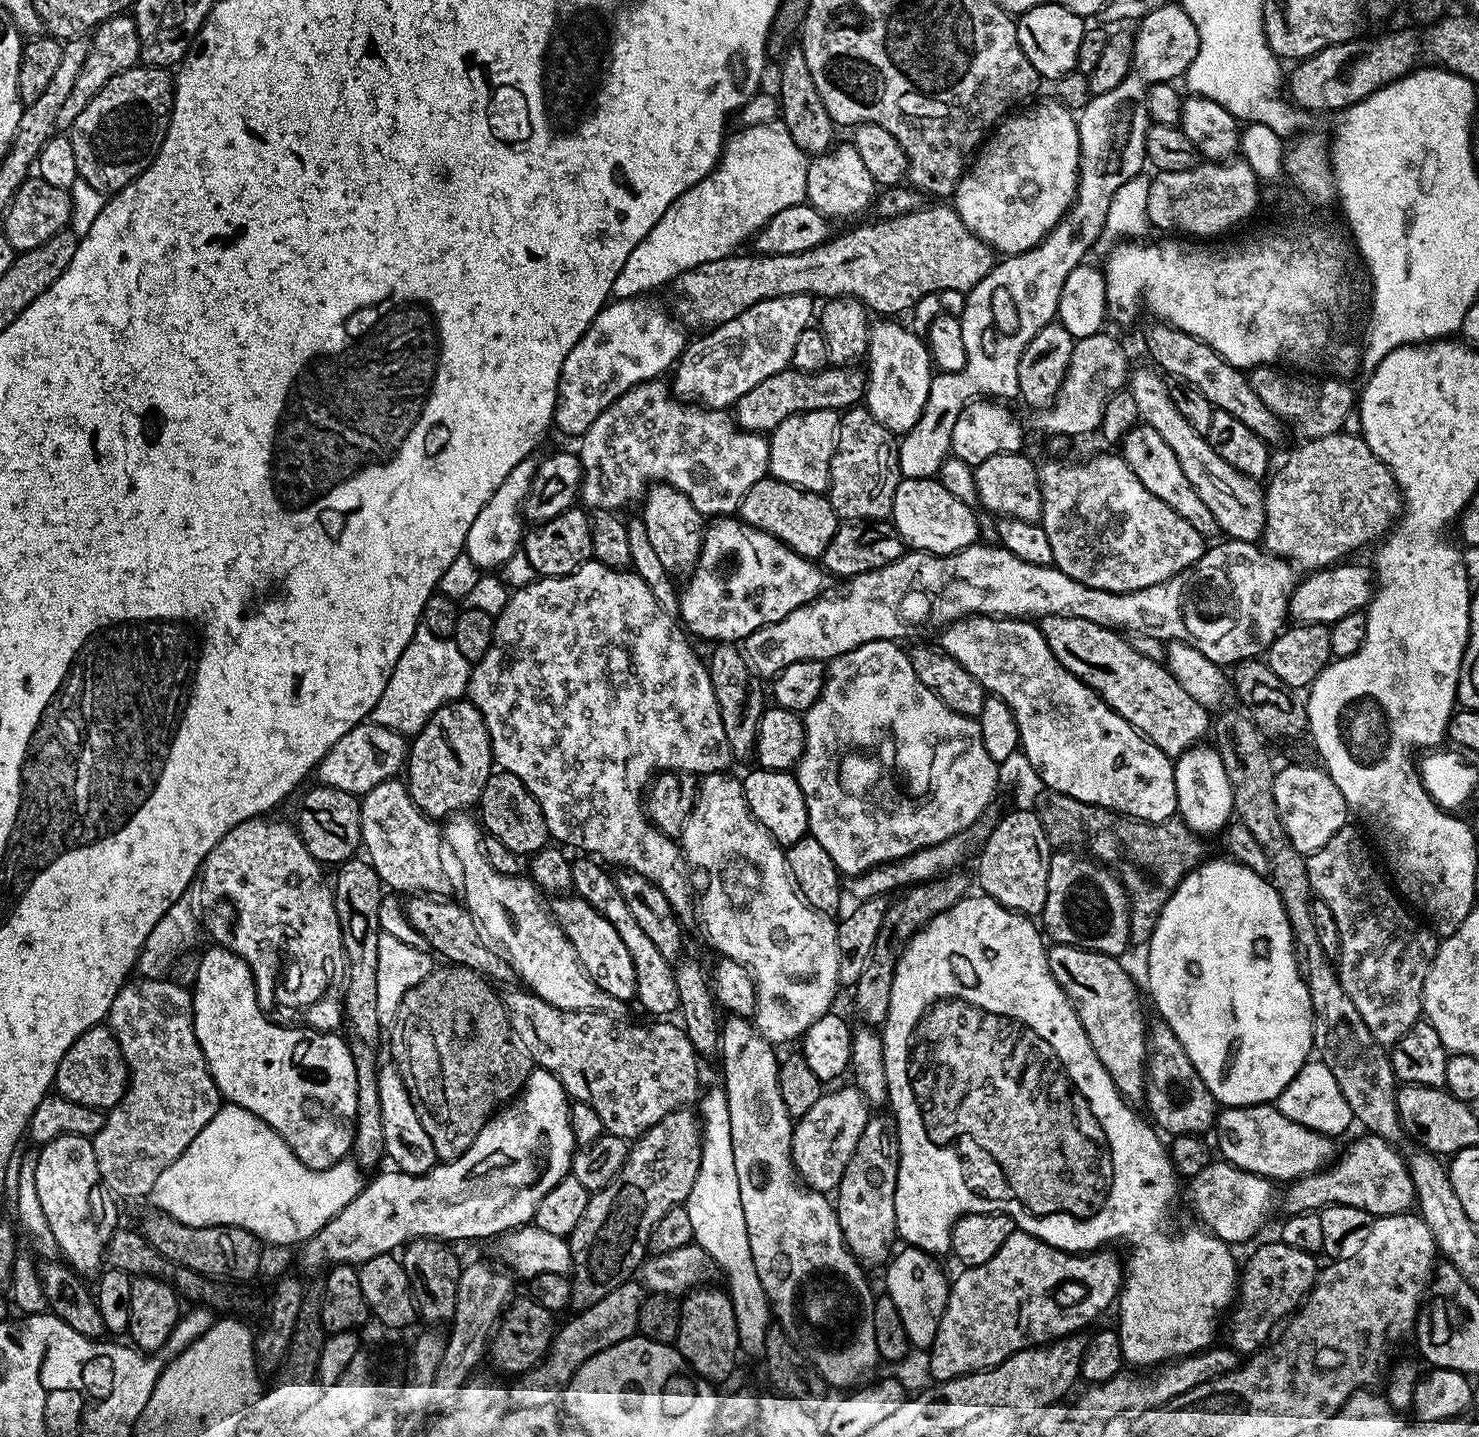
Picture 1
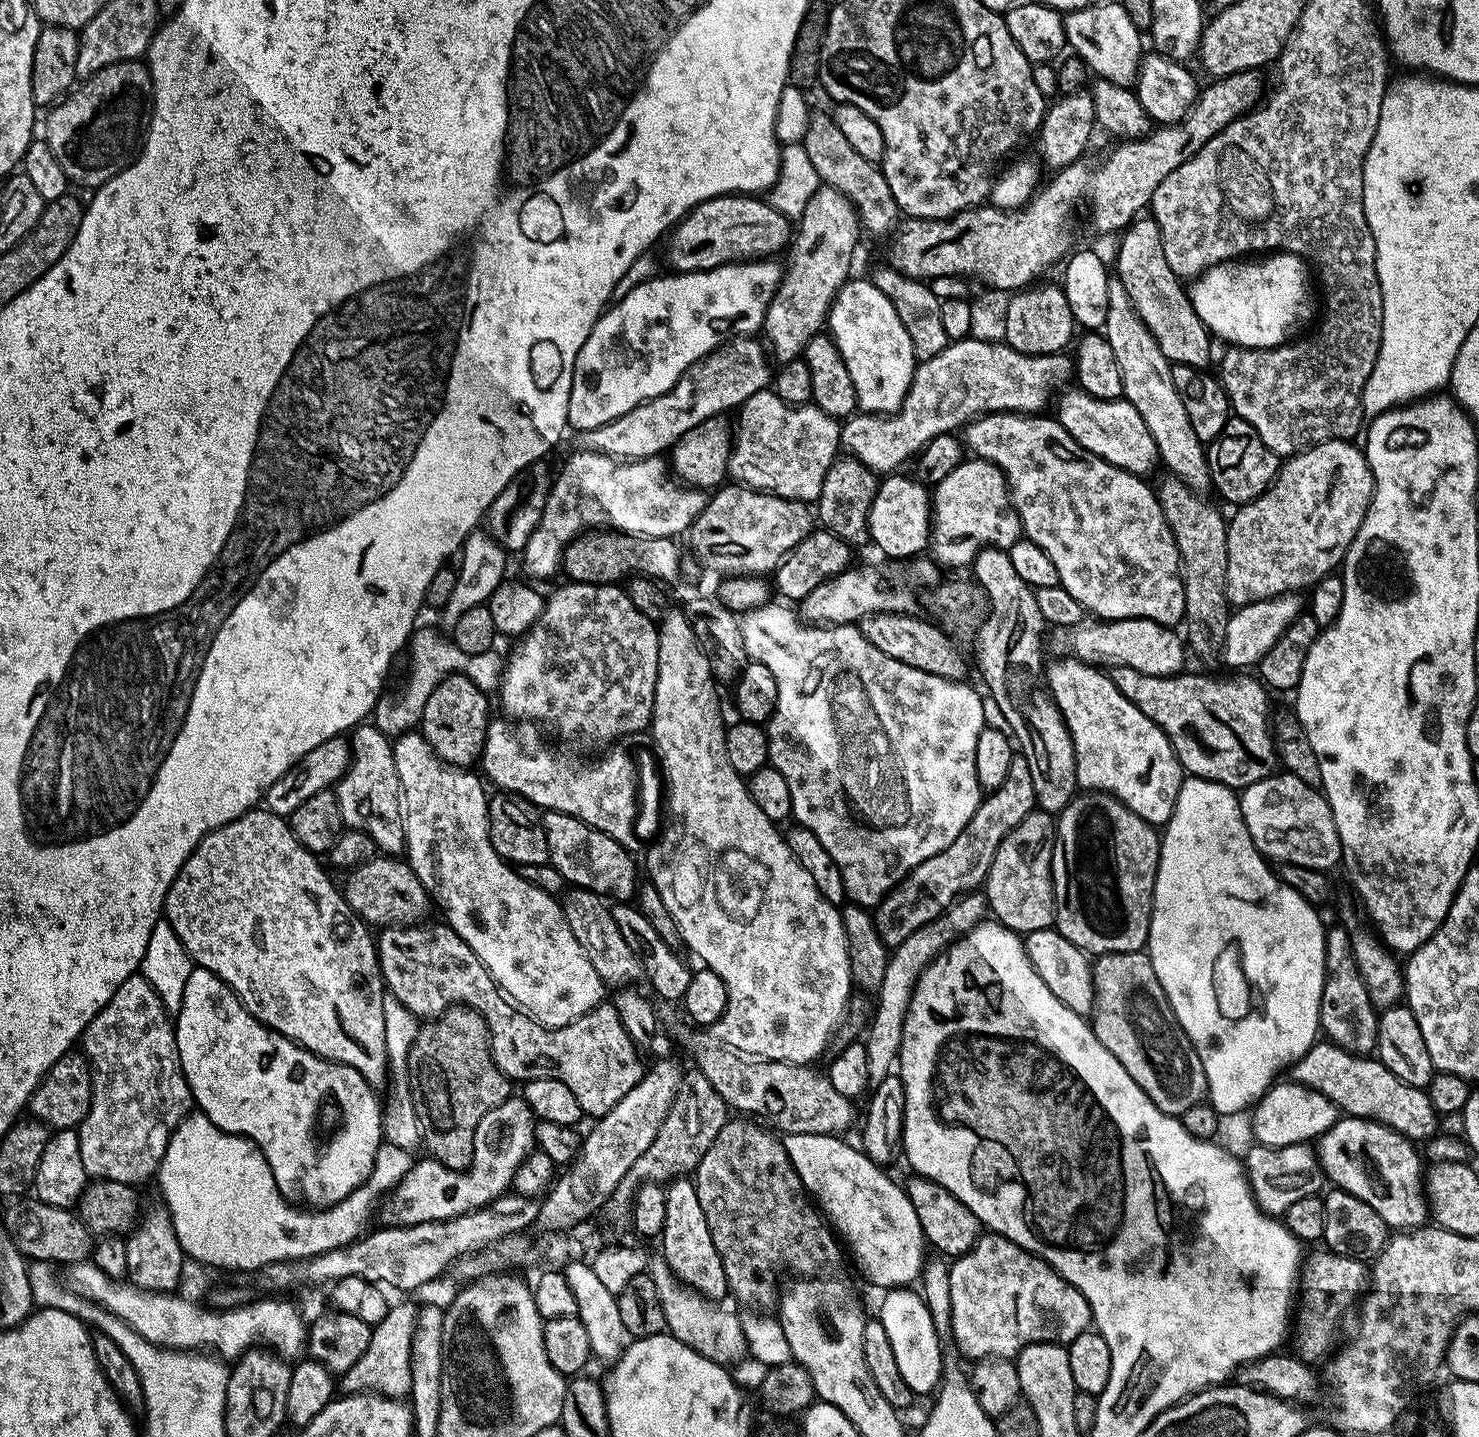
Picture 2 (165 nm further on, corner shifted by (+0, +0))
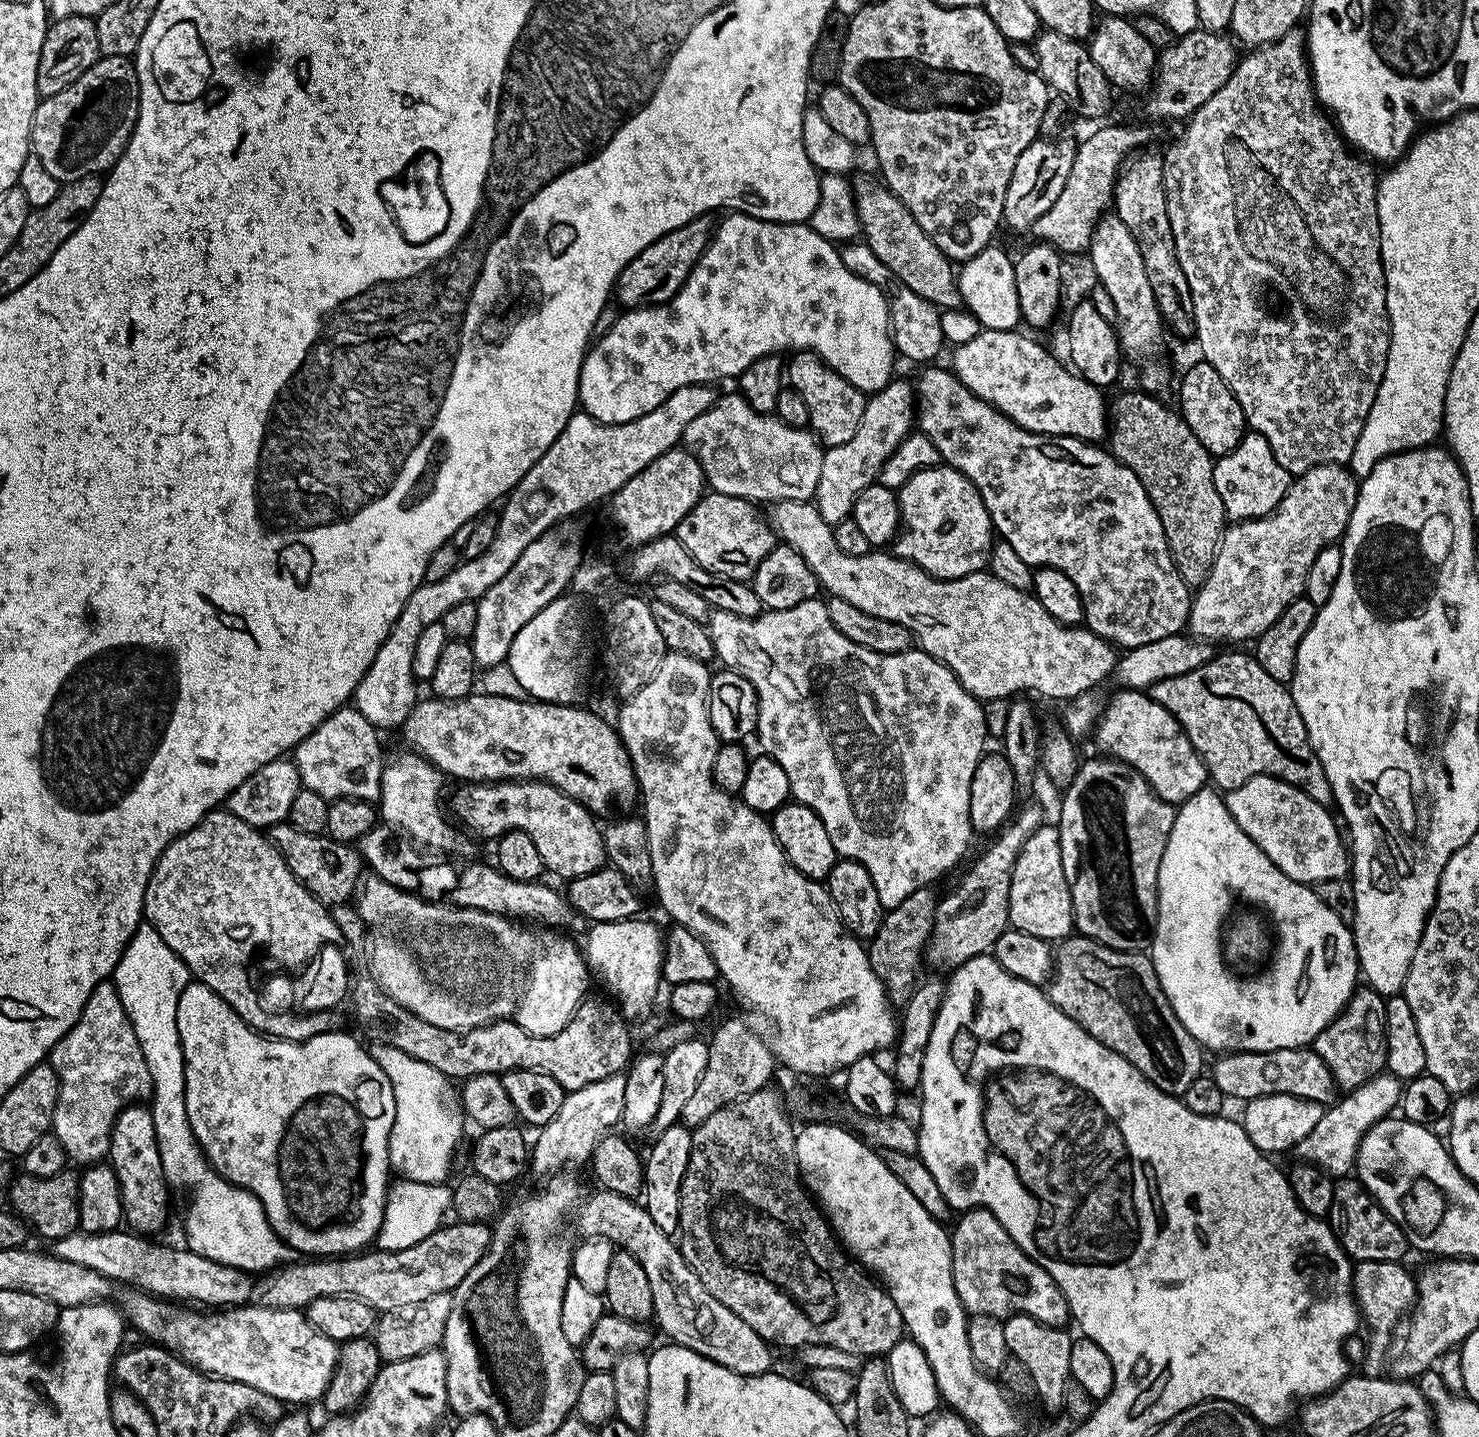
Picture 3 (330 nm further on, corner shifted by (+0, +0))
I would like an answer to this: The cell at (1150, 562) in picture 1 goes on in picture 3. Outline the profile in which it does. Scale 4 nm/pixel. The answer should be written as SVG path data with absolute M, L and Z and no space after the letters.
M928 366L923 369L924 372L920 376L920 381L915 381L914 388L918 393L919 399L920 396L924 399L924 409L919 409L918 412L918 428L919 431L923 432L926 438L930 438L930 442L934 442L934 446L938 446L938 454L940 455L941 461L945 465L957 468L958 471L966 477L971 484L973 484L978 490L978 494L982 498L982 502L986 506L986 510L990 514L992 519L992 527L998 533L999 539L1003 543L1009 544L1018 553L1018 558L1022 558L1022 562L1026 562L1029 566L1035 570L1038 568L1057 568L1062 570L1062 574L1066 574L1066 578L1070 578L1070 582L1074 582L1074 586L1078 586L1078 594L1082 598L1082 606L1084 607L1084 624L1086 627L1092 631L1094 634L1100 636L1104 640L1108 640L1113 646L1120 650L1132 649L1140 646L1145 646L1146 643L1156 642L1160 638L1167 638L1170 635L1178 635L1185 631L1186 625L1188 623L1188 612L1192 609L1192 596L1190 595L1190 586L1180 575L1178 570L1174 566L1172 561L1172 555L1168 549L1168 543L1166 542L1166 534L1162 530L1162 522L1158 518L1158 514L1154 510L1154 506L1150 502L1150 498L1146 494L1146 490L1142 486L1142 482L1138 482L1138 478L1134 474L1134 470L1130 470L1121 460L1117 460L1115 456L1112 455L1111 451L1105 450L1103 447L1100 449L1100 446L1097 446L1095 443L1086 441L1086 440L1076 440L1072 436L1044 436L1041 432L1027 432L1025 428L1019 428L1016 423L1013 422L1010 418L1006 418L998 411L997 408L991 408L982 398L978 398L973 394L971 390L963 384L963 382L956 377L956 373L949 370L947 367L944 368L932 368L936 366Z

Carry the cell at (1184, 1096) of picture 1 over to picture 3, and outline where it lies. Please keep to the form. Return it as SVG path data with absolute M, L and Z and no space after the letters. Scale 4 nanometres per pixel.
M1073 934L1059 941L1054 967L1046 985L1048 1001L1074 1018L1090 1038L1126 1058L1158 1090L1183 1097L1190 1082L1206 1068L1200 1043L1182 1026L1168 1004L1151 955L1124 951Z

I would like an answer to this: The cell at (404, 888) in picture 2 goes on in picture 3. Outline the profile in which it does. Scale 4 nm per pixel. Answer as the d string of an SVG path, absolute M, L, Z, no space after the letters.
M287 822L272 826L270 839L282 854L286 866L290 866L290 870L300 879L301 884L306 886L310 895L316 896L322 903L329 906L346 904L353 899L362 880L362 875L360 876L362 861L355 847L332 840L327 834L319 836L306 834Z

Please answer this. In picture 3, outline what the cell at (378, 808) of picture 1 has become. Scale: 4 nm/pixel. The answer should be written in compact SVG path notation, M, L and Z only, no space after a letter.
M339 708L293 749L292 761L299 770L301 785L329 802L340 799L379 801L385 761L378 736L379 731L357 708Z

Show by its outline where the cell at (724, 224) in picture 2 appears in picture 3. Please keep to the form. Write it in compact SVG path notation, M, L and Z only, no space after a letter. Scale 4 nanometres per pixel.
M700 216L697 220L686 222L686 226L670 230L662 238L658 238L638 258L630 258L626 266L618 274L614 289L614 300L625 309L647 308L654 304L665 304L676 297L678 289L688 281L692 268L702 258L712 239L714 224L708 216Z

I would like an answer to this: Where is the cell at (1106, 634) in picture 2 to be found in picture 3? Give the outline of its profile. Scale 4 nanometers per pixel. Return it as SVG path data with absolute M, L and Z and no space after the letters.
M778 500L771 505L771 508L772 516L770 512L770 523L773 532L776 533L777 537L779 537L783 543L790 545L798 554L802 554L802 558L806 558L806 566L810 566L810 570L814 570L816 581L820 584L821 589L823 589L825 593L828 591L827 595L829 597L837 596L846 602L850 602L850 606L858 606L858 610L866 610L866 614L874 614L878 618L886 618L890 622L898 622L902 626L909 628L910 631L912 631L915 643L919 645L923 651L927 652L929 656L933 656L935 660L940 660L945 664L958 678L960 685L962 685L970 695L976 697L976 699L981 702L1004 699L1004 701L1007 701L1009 698L1023 693L1020 692L1023 688L1033 688L1040 696L1049 696L1052 700L1067 702L1076 696L1081 696L1084 693L1093 691L1095 689L1094 686L1102 683L1106 678L1108 680L1114 673L1118 652L1108 640L1104 640L1094 634L1086 626L1060 624L1053 616L1046 614L1046 606L1042 606L1042 602L1038 602L1038 598L1033 596L1031 592L1014 590L1014 586L1006 586L1006 582L994 578L991 572L987 570L971 572L969 576L954 578L953 580L937 580L932 577L930 573L921 570L920 567L912 563L912 561L903 560L901 556L895 555L888 550L873 550L861 556L845 554L839 548L838 542L834 542L834 534L832 533L833 525L827 524L822 518L822 514L818 514L815 503L806 500Z

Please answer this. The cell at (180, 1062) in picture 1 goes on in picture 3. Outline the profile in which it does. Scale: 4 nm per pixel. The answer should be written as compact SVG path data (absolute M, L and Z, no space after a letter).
M111 979L94 986L78 1022L52 1047L50 1063L60 1083L51 1135L62 1142L71 1163L101 1163L110 1150L112 1127L120 1111L152 1095L150 1066Z

